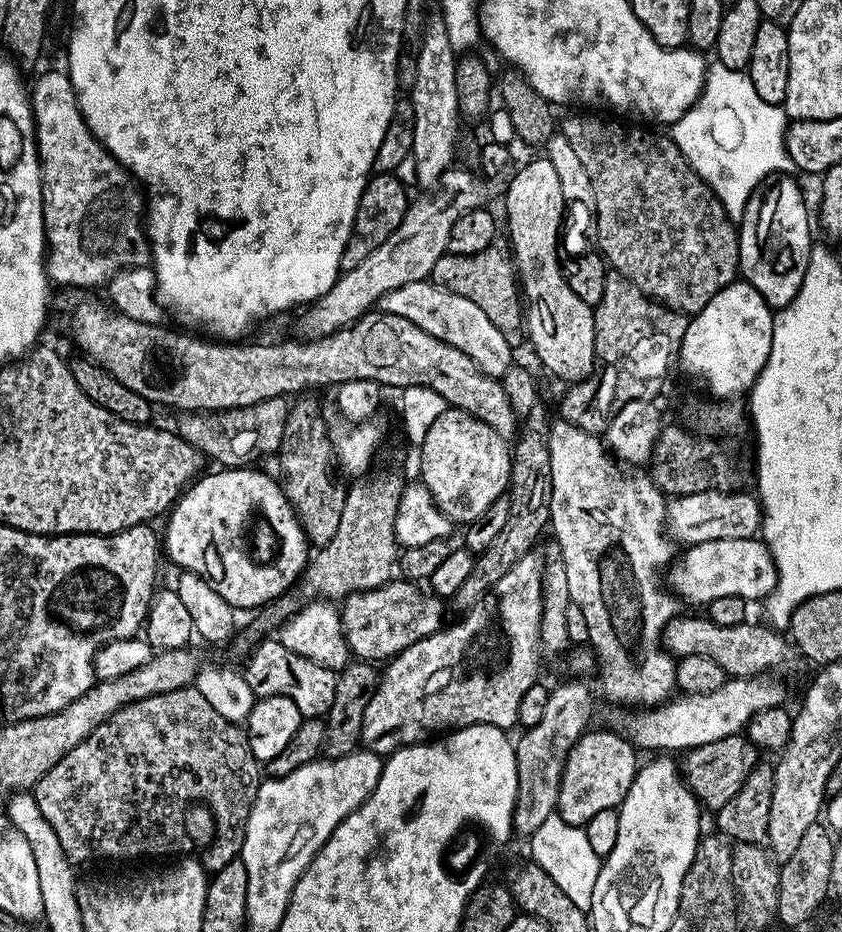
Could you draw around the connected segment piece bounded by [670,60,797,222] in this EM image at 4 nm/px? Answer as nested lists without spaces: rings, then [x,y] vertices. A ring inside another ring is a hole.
[[[716,60],[707,67],[699,98],[676,120],[670,135],[691,168],[714,190],[729,219],[738,222],[752,193],[769,176],[797,171],[785,149],[787,125],[783,107],[763,102],[745,71],[730,70]]]

